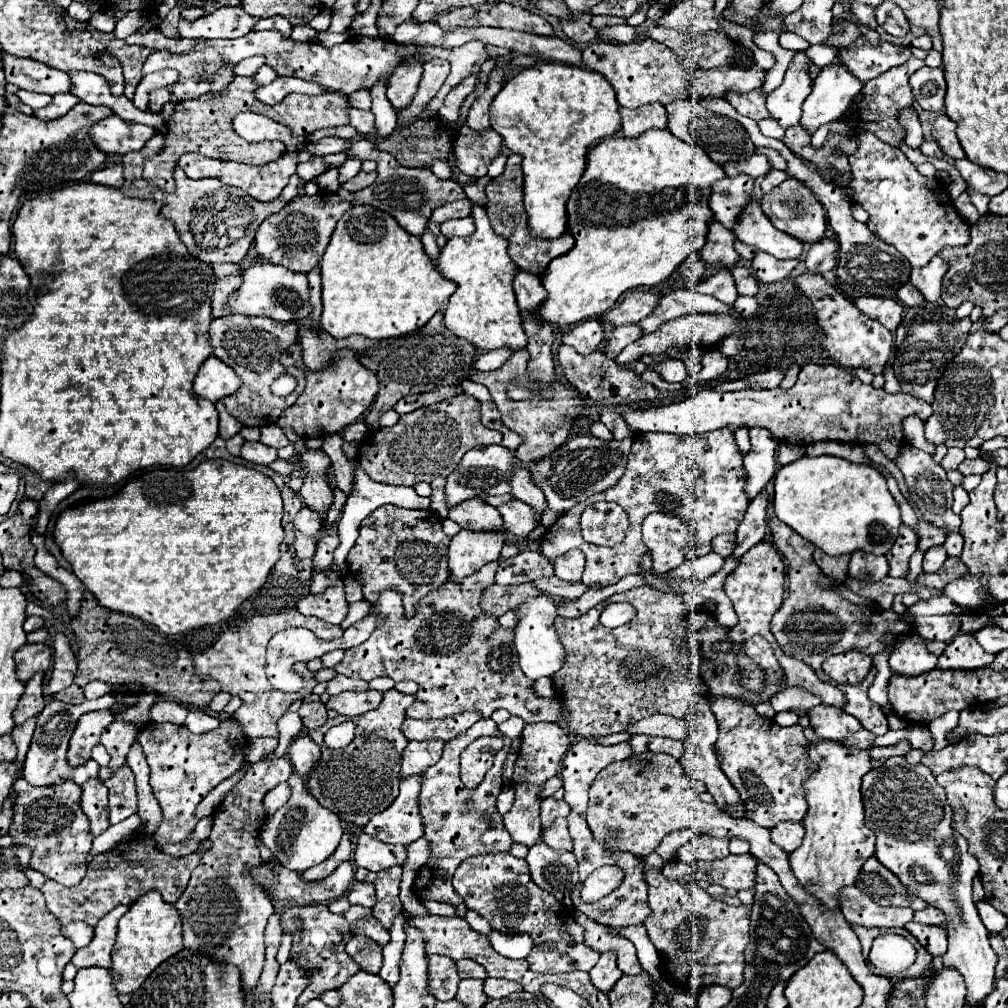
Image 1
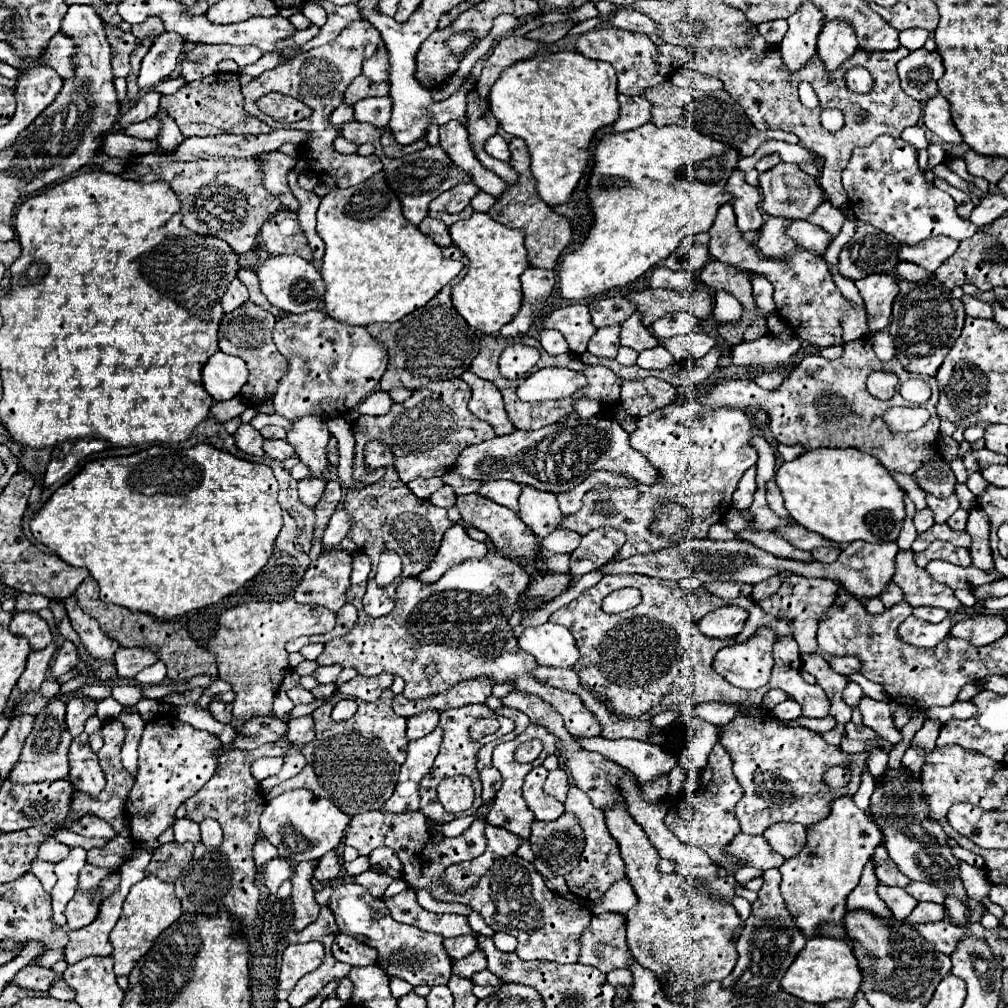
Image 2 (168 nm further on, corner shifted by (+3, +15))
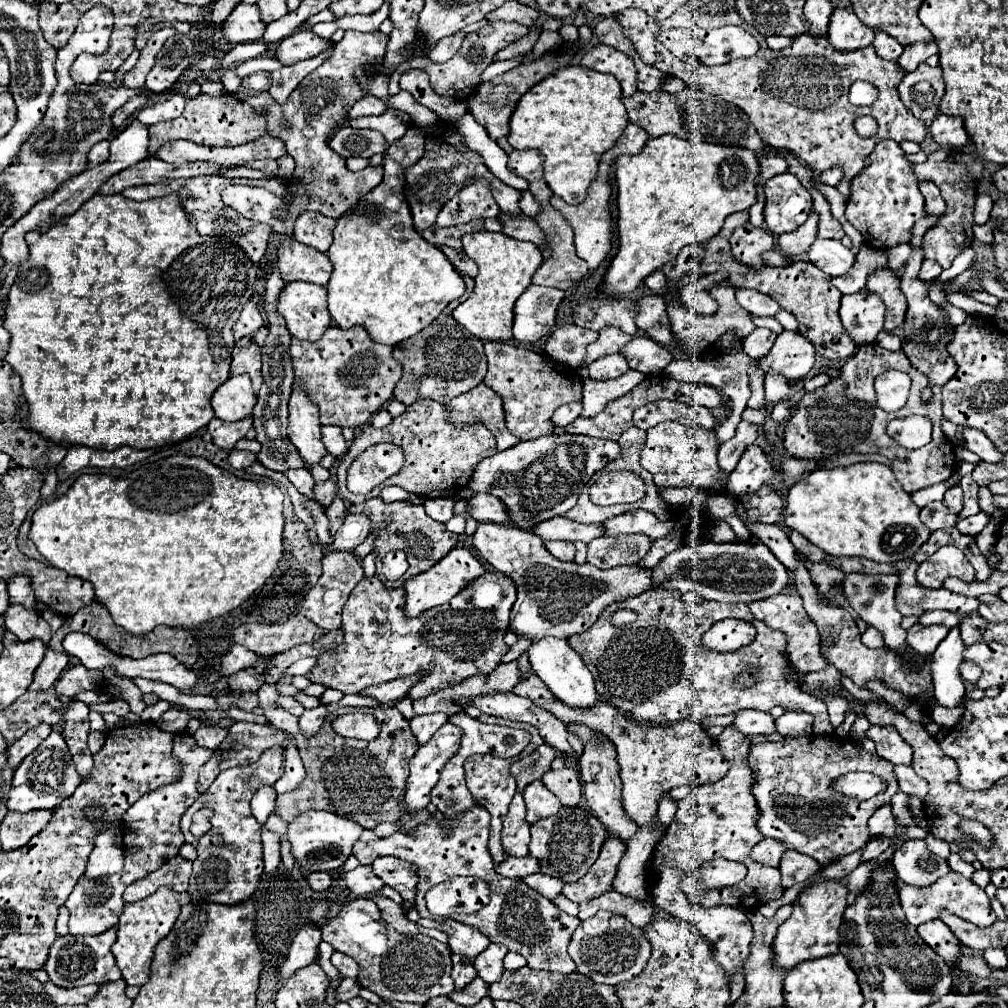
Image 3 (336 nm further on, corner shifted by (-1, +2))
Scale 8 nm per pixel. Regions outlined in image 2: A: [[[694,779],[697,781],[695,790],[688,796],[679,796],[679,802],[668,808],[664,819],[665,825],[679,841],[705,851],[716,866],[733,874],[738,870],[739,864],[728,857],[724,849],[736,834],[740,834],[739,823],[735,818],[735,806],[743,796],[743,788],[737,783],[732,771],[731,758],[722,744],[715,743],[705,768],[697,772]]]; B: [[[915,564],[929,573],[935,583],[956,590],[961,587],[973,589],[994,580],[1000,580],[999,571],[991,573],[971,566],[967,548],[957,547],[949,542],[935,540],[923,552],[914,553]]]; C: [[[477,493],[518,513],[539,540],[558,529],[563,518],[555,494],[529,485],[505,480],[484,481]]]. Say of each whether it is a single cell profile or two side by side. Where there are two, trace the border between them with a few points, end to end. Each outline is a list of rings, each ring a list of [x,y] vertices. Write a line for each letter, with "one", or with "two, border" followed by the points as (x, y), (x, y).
A: one
B: two, border (970, 565), (956, 565), (946, 560), (935, 559), (929, 562), (926, 567)
C: two, border (522, 485), (518, 497), (518, 513)

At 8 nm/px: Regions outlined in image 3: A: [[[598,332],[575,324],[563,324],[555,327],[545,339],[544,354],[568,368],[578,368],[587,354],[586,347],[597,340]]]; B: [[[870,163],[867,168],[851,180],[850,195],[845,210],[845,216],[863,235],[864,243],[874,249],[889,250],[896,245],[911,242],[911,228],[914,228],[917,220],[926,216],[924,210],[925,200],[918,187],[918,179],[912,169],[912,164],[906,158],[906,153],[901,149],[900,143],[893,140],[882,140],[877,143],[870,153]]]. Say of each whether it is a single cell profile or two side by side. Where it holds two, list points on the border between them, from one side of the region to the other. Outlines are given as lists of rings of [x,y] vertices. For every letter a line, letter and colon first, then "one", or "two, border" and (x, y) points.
A: one
B: one

